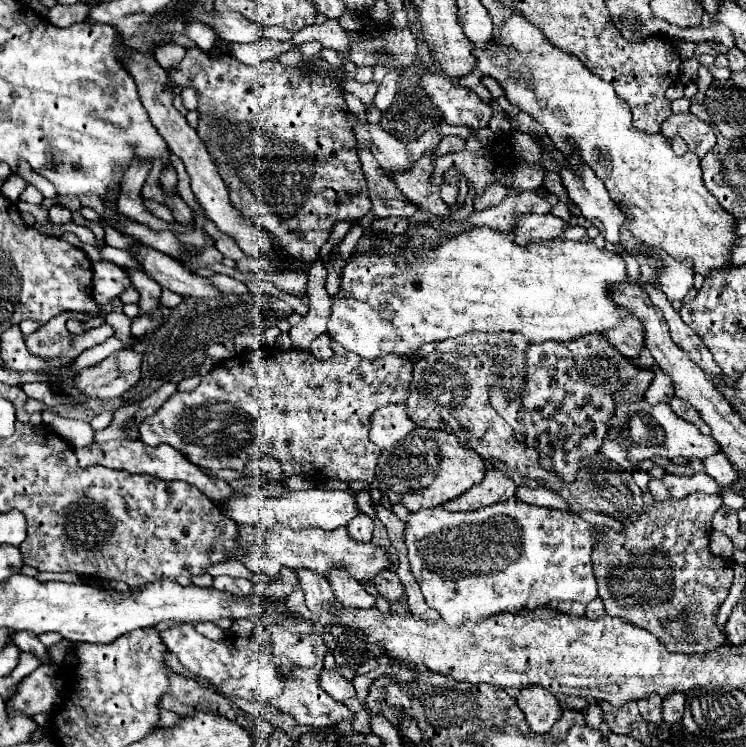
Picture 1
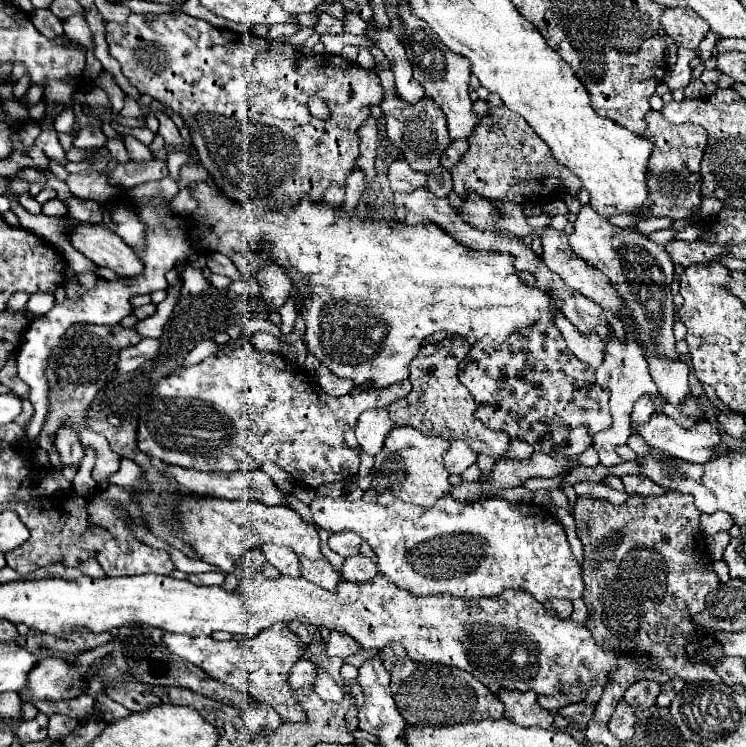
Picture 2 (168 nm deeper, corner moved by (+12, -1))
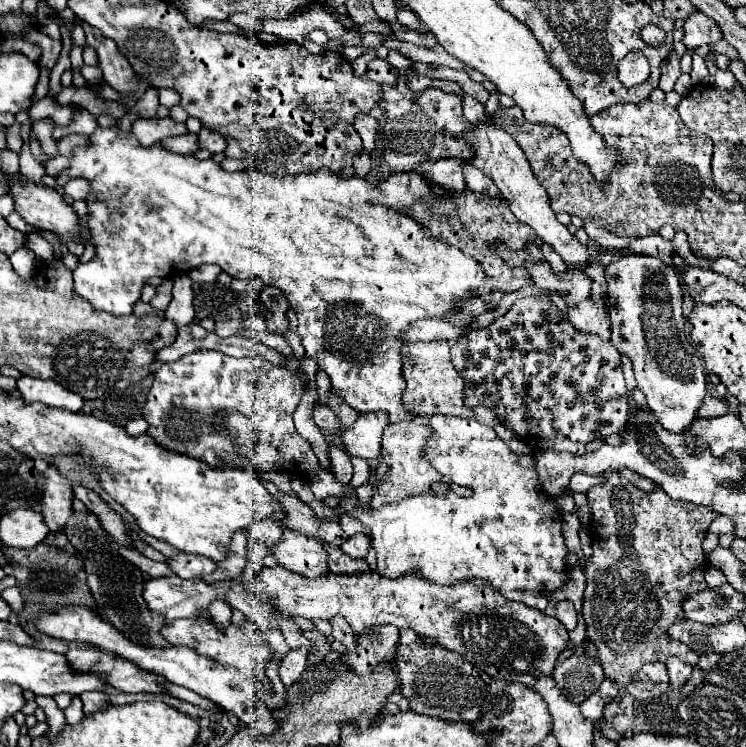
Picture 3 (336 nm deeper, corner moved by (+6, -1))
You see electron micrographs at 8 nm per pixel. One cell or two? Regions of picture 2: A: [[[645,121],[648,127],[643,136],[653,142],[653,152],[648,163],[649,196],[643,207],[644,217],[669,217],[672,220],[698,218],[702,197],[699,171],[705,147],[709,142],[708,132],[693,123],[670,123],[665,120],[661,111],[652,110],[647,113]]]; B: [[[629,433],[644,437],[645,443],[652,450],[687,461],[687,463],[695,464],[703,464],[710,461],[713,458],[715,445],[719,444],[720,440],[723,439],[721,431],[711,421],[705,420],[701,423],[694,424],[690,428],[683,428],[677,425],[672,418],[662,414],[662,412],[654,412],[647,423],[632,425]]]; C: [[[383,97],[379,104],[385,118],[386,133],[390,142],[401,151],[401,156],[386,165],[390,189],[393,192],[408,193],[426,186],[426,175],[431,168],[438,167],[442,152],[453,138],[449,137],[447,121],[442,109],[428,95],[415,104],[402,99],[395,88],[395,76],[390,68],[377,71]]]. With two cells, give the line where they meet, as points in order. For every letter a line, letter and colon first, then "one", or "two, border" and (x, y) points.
A: one
B: one
C: two, border (402, 155), (403, 159), (413, 169), (424, 172)

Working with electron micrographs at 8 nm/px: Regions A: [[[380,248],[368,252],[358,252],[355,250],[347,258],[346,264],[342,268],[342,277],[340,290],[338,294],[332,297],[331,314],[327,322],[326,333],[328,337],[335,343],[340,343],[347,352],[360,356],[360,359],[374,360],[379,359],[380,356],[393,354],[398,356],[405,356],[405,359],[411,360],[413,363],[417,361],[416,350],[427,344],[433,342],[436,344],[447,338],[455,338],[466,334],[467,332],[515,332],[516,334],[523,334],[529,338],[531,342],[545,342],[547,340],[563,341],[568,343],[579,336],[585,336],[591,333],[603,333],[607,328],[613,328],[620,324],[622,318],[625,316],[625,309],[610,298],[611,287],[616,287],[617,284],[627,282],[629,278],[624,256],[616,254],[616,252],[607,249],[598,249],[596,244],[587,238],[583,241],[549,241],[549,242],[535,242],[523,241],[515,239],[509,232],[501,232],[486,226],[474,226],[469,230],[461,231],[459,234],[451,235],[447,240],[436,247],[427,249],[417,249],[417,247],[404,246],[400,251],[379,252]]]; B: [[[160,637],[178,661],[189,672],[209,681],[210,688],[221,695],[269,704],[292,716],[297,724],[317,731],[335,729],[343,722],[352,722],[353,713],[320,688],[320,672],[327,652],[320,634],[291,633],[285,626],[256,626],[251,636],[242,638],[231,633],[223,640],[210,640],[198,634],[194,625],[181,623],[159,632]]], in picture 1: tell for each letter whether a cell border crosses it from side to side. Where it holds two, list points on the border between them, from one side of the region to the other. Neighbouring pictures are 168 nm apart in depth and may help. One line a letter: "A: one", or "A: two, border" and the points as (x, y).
A: one
B: one

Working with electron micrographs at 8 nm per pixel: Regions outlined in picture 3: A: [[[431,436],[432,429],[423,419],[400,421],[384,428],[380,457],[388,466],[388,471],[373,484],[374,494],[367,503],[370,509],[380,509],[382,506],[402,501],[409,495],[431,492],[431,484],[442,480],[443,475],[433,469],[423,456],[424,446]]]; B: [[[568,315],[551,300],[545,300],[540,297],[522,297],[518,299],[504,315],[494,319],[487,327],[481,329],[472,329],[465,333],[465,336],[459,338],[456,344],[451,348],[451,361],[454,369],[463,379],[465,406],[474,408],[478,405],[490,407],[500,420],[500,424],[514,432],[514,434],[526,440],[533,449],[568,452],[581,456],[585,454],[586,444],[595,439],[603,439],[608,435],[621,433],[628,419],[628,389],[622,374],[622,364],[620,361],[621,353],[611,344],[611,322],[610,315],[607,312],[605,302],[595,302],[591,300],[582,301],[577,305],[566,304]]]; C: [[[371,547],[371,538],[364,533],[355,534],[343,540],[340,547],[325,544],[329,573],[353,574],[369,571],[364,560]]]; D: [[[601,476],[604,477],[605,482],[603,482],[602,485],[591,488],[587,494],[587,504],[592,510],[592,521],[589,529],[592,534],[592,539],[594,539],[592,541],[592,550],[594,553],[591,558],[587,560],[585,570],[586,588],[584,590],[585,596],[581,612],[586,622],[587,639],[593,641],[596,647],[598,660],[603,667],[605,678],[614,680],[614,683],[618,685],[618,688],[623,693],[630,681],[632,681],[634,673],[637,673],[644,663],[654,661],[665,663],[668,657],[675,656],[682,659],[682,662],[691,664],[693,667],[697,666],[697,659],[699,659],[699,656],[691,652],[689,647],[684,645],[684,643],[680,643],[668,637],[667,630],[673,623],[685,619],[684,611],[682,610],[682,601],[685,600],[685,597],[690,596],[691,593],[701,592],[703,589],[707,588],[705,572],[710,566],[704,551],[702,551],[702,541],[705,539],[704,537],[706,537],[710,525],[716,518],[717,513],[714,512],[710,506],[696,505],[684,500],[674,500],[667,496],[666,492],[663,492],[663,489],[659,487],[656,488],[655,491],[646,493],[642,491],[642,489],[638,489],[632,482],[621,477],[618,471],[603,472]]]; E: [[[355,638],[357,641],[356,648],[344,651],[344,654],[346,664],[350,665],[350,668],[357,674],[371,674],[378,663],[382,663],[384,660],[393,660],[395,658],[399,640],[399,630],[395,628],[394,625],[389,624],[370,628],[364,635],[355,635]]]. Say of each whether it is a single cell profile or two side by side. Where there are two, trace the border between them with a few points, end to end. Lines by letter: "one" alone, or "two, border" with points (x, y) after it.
A: one
B: two, border (568, 315), (569, 320), (579, 330), (594, 333), (602, 339), (610, 340)
C: two, border (339, 548), (354, 558), (363, 559)
D: one
E: one

